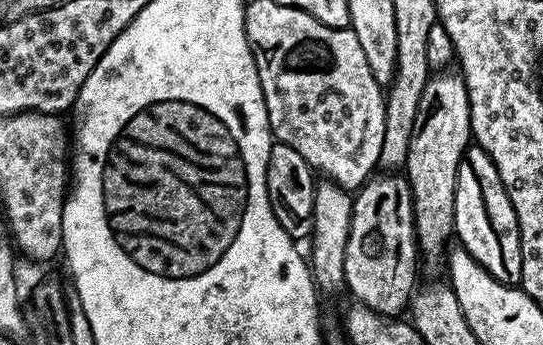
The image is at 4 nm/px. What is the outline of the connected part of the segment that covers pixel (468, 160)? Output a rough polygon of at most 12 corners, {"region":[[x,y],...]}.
{"region":[[485,150],[459,165],[456,242],[495,281],[520,284],[519,221]]}

